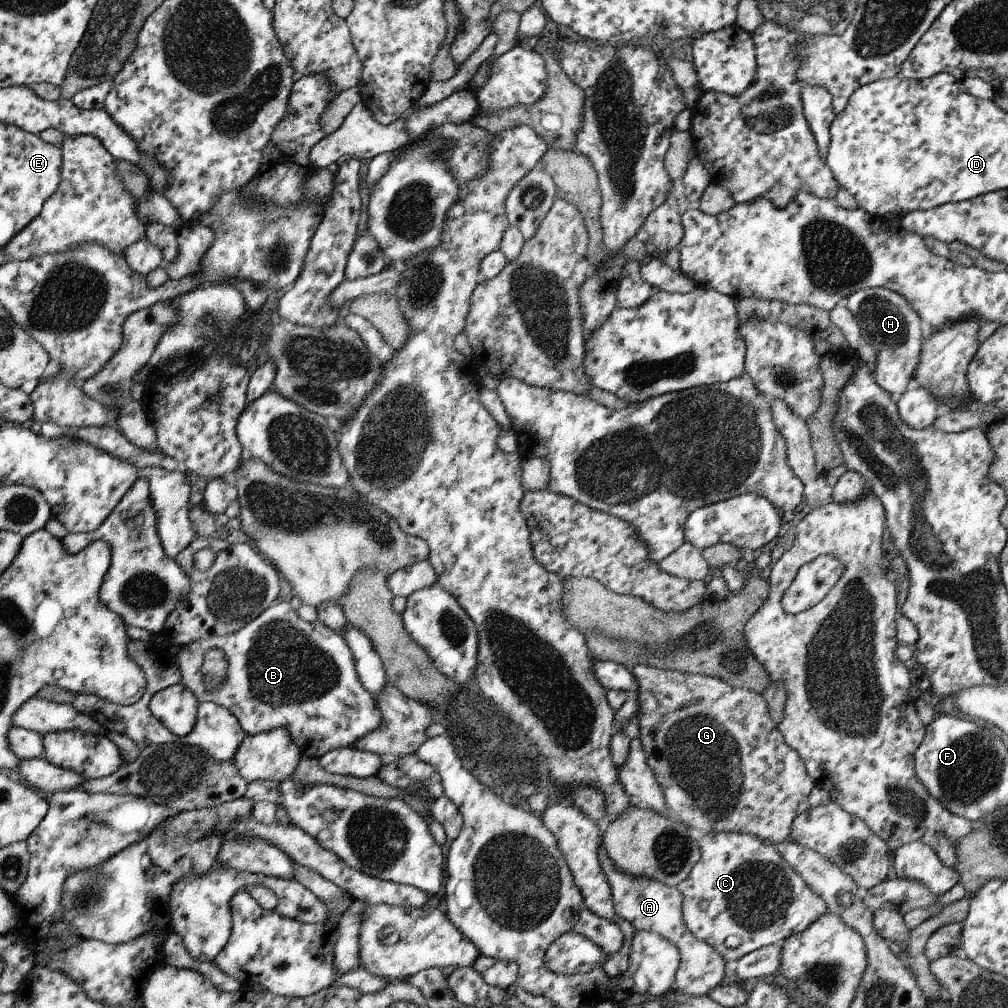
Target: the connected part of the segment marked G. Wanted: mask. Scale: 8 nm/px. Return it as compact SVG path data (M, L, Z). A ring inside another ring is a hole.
M637 664L632 668L635 686L638 690L637 703L639 709L636 714L643 749L645 750L648 766L653 770L657 783L665 794L665 810L669 816L679 818L689 826L698 828L702 835L709 832L736 831L750 833L760 837L773 845L778 845L790 838L792 821L801 812L808 810L809 794L815 787L815 780L805 767L802 757L785 743L782 733L777 729L777 724L771 719L769 708L764 697L757 692L735 687L722 679L690 673L681 673L672 669L659 669L650 665Z

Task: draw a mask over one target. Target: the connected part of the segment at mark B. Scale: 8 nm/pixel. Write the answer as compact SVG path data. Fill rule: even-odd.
M289 602L273 604L236 632L180 645L172 658L182 674L180 683L191 689L199 703L214 701L227 708L239 720L246 736L280 725L289 726L294 744L307 757L319 759L328 751L352 747L358 739L382 724L383 715L378 699L363 687L355 667L355 657L344 636L319 620L305 621ZM210 649L222 650L228 661L227 678L219 689L208 689L199 672L204 655Z

